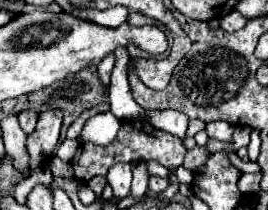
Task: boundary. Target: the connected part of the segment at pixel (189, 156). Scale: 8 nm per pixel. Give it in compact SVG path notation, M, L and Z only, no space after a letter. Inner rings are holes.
M195 146L193 149L187 151L183 166L194 172L199 167L199 164L203 164L209 156L210 153L207 152L205 147Z

